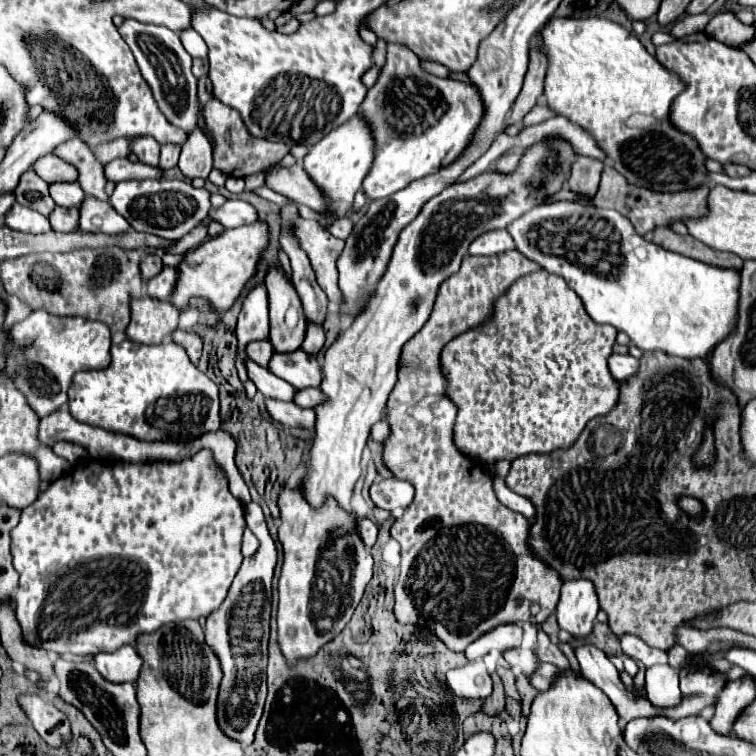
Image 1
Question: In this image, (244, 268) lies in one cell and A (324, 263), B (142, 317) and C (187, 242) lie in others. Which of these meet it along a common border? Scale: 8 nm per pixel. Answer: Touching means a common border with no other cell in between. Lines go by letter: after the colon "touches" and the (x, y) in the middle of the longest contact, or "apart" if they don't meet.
A: apart
B: touches (174, 305)
C: touches (202, 242)

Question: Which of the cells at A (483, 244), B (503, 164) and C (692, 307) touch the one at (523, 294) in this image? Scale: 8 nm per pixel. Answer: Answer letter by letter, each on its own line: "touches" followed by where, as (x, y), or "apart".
A: apart
B: apart
C: touches (580, 298)

